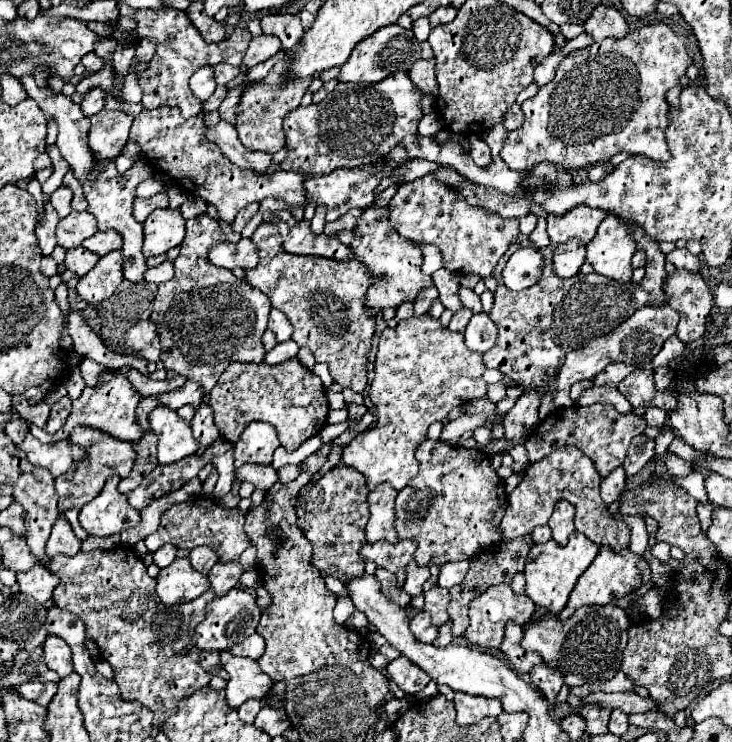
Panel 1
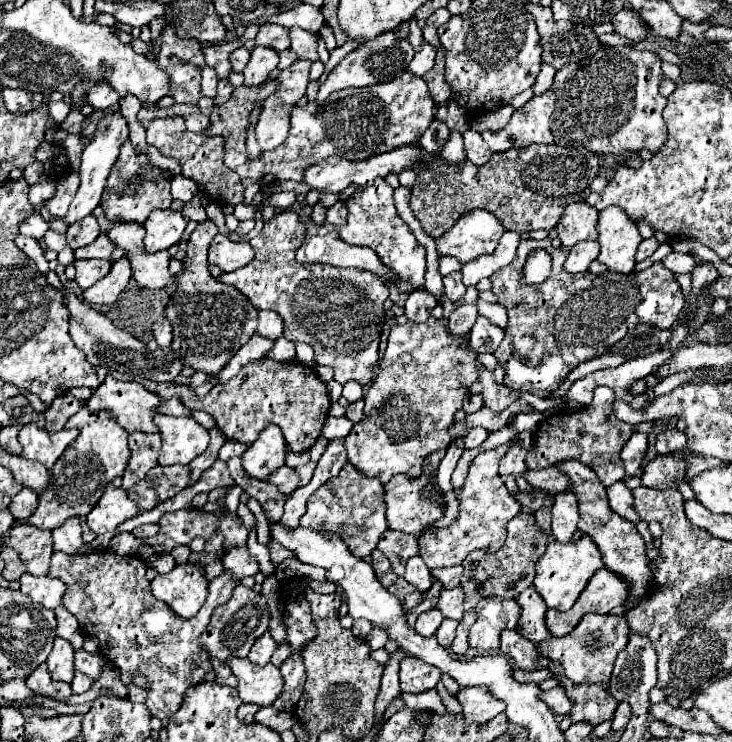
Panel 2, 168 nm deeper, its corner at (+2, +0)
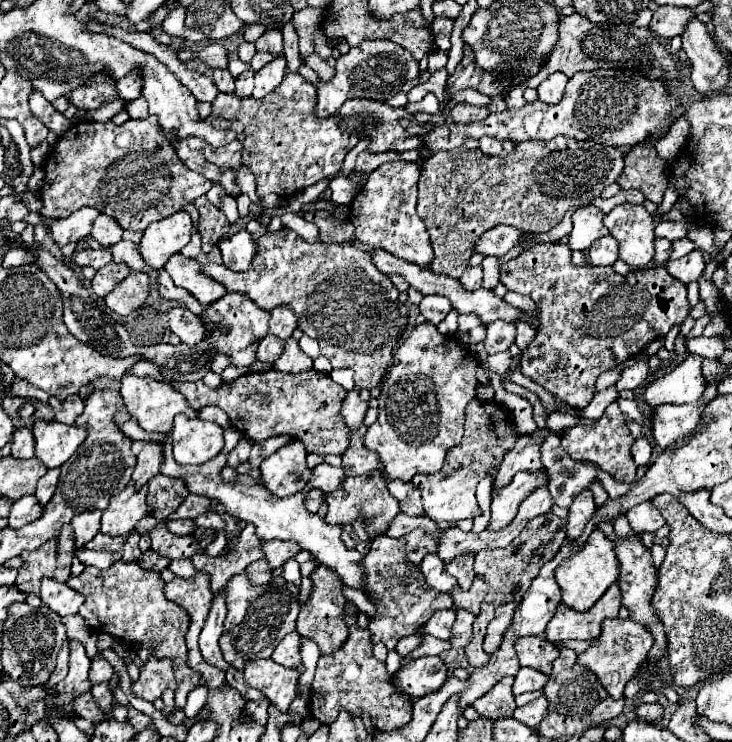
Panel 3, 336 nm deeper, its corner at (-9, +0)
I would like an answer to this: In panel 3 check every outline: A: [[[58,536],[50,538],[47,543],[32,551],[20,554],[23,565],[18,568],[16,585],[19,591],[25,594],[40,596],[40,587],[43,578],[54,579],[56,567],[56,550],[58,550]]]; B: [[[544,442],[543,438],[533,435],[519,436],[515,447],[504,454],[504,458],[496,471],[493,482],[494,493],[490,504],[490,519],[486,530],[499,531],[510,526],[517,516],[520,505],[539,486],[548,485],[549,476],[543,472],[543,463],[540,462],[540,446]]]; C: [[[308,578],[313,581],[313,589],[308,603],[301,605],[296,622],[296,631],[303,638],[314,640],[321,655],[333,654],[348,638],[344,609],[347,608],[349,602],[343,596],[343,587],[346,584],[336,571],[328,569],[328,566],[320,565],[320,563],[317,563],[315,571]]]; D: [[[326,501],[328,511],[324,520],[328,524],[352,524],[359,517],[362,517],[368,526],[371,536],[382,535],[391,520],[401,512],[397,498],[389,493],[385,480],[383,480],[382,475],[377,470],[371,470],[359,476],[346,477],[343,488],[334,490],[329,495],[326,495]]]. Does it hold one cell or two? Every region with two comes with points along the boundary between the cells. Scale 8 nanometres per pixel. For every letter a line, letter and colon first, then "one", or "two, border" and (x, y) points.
A: one
B: two, border (542, 471), (519, 471), (505, 486), (494, 492)
C: one
D: one

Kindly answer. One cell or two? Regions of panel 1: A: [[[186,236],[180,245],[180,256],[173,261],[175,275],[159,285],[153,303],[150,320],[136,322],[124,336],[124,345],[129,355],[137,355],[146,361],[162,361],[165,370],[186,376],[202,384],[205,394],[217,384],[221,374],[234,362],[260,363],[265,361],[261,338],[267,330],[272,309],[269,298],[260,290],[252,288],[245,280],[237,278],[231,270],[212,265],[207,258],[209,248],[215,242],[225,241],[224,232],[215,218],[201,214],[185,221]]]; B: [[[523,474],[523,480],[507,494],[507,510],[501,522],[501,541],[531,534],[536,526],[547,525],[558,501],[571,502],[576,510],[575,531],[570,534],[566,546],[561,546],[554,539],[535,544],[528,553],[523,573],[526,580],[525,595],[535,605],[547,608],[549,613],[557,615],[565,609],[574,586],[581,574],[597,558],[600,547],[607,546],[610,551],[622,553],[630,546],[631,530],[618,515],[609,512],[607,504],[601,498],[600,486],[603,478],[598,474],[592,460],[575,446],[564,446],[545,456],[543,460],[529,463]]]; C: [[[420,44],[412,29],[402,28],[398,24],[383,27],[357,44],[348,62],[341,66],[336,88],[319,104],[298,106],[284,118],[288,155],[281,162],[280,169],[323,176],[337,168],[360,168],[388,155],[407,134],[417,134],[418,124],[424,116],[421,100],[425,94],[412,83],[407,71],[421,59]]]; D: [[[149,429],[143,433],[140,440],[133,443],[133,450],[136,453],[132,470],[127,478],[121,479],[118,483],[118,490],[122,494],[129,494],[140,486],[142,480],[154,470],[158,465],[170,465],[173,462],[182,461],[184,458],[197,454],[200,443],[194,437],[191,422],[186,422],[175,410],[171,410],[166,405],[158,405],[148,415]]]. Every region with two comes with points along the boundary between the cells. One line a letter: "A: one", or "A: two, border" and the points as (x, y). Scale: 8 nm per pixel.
A: two, border (151, 318), (156, 324), (157, 332), (160, 336), (159, 357)
B: two, border (575, 531), (583, 533), (600, 546)
C: two, border (406, 71), (398, 70), (375, 82), (340, 81), (338, 83)
D: two, border (150, 428), (157, 438), (156, 458), (159, 464)

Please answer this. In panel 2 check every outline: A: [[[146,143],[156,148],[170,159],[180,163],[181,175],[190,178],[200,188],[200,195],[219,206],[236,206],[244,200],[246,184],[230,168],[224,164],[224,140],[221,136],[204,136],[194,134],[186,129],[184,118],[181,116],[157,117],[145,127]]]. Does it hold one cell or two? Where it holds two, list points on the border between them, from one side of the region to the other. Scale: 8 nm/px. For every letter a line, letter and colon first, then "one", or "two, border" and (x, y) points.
A: one

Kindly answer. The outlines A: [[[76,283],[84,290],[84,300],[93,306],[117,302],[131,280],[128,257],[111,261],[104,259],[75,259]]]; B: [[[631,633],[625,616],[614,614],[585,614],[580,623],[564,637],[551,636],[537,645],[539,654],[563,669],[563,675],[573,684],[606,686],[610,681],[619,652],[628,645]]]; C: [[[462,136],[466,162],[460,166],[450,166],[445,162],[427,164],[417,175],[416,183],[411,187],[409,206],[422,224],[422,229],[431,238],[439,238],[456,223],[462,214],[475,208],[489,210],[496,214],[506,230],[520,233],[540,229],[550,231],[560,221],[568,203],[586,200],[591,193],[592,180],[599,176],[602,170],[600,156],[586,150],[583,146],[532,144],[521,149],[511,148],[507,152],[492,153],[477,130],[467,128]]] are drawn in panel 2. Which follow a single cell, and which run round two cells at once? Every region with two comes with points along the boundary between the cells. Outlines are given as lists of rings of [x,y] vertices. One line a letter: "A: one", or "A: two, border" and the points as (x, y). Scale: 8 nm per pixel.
A: two, border (113, 261), (110, 264), (110, 268), (99, 280), (83, 289)
B: one
C: two, border (493, 153), (484, 163), (479, 165), (466, 159)

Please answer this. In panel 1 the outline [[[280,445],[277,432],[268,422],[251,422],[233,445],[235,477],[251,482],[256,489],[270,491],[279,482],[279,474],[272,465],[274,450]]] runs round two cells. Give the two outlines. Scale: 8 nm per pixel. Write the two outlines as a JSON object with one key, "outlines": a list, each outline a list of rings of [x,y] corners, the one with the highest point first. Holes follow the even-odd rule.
{"outlines":[[[[251,422],[233,445],[235,468],[250,464],[270,465],[280,445],[277,432],[268,422]]],[[[248,464],[241,466],[235,472],[235,477],[241,482],[251,482],[256,489],[270,491],[279,482],[279,474],[272,465]]]]}

